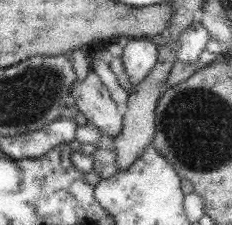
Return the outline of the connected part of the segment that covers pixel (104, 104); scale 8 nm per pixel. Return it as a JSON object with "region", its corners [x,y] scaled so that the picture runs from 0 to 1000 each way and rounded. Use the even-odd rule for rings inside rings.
{"region":[[[401,311],[375,316],[358,360],[323,364],[302,404],[302,431],[323,444],[341,502],[371,547],[435,573],[444,600],[504,609],[530,560],[530,529],[504,498],[500,462],[474,440],[457,387],[440,378]]]}

